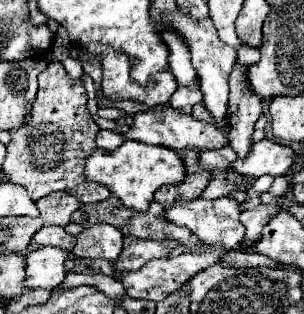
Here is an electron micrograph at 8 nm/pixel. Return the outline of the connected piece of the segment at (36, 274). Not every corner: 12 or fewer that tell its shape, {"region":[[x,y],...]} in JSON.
{"region":[[56,247],[26,253],[28,289],[54,289],[70,253]]}

